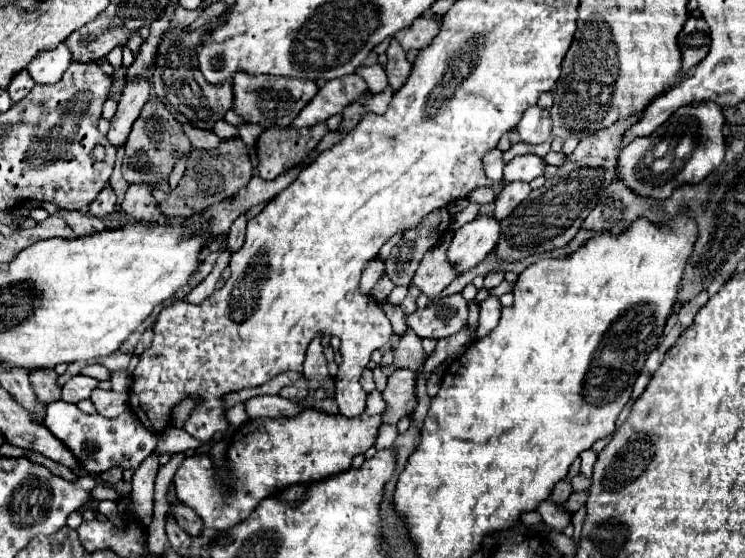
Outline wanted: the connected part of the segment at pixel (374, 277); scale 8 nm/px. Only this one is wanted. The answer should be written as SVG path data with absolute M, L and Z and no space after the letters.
M378 258L370 260L370 262L366 264L366 268L364 268L364 272L362 272L360 290L362 290L364 294L370 294L370 290L374 288L374 284L380 280L382 274L384 274L384 264L382 264Z

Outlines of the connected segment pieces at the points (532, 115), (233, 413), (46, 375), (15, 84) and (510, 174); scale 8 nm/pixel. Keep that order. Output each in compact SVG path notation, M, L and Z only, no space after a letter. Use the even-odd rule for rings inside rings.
M532 106L526 110L522 120L516 126L516 132L520 138L524 138L524 144L540 144L550 136L552 122L550 122L550 112L542 110L538 106Z
M238 402L236 406L232 406L232 408L228 410L228 422L230 422L234 428L238 428L238 426L246 424L248 420L250 420L250 418L248 418L248 414L246 414L244 402Z
M32 370L30 382L42 404L60 400L60 384L58 384L58 374L54 370Z
M22 70L20 74L16 74L16 76L12 78L10 86L8 86L8 94L10 94L12 104L20 102L20 100L32 90L32 86L34 86L34 80L30 78L30 74L28 74L26 70Z
M536 154L516 156L504 166L504 182L532 182L534 178L542 176L546 162Z

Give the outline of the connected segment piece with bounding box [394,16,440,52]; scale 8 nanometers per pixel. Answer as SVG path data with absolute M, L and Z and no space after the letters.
M420 16L406 30L398 30L398 34L394 34L394 38L400 42L400 46L406 52L412 50L412 48L422 50L422 48L426 48L434 40L438 30L440 30L440 24L436 20Z

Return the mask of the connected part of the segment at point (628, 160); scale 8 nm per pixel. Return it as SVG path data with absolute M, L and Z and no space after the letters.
M698 102L696 106L680 108L654 134L636 138L620 152L618 178L626 184L626 188L636 190L638 196L666 200L680 184L698 184L720 166L726 154L726 142L722 136L722 128L724 128L724 114L722 114L722 108L714 102Z

